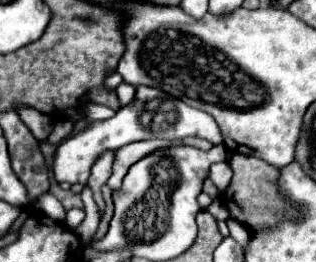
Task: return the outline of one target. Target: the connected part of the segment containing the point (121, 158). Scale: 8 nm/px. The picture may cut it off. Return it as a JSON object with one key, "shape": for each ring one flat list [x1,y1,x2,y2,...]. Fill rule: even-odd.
{"shape":[[143,140,143,142,133,142,129,146,123,146,121,150,115,152,115,162,113,162,113,174,107,182,107,186,113,190,113,192,119,192,121,190,121,182,127,174,127,170,141,158,145,158,145,154,151,154,153,150,157,148,163,148,163,146,169,146,171,142,167,140]]}

